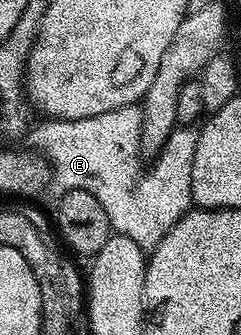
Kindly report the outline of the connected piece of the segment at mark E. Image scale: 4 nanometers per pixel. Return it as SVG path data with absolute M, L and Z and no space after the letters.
M132 105L109 113L97 113L97 117L48 118L40 127L32 126L26 132L25 140L28 148L34 149L47 160L56 192L85 189L85 193L93 193L97 201L107 205L112 232L129 237L129 241L137 241L140 249L149 253L161 241L161 237L165 237L165 233L169 233L169 229L173 229L173 225L177 225L177 221L181 221L181 217L192 210L193 153L197 149L197 134L190 126L176 126L165 145L154 156L155 164L144 175L139 175L139 130L142 124L142 110Z

